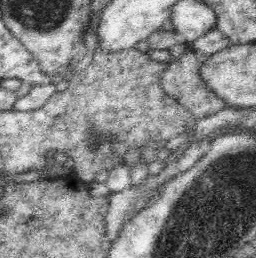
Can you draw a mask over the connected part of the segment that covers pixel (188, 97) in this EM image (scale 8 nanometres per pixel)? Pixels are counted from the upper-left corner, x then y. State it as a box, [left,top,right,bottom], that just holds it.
[159,49,229,120]

